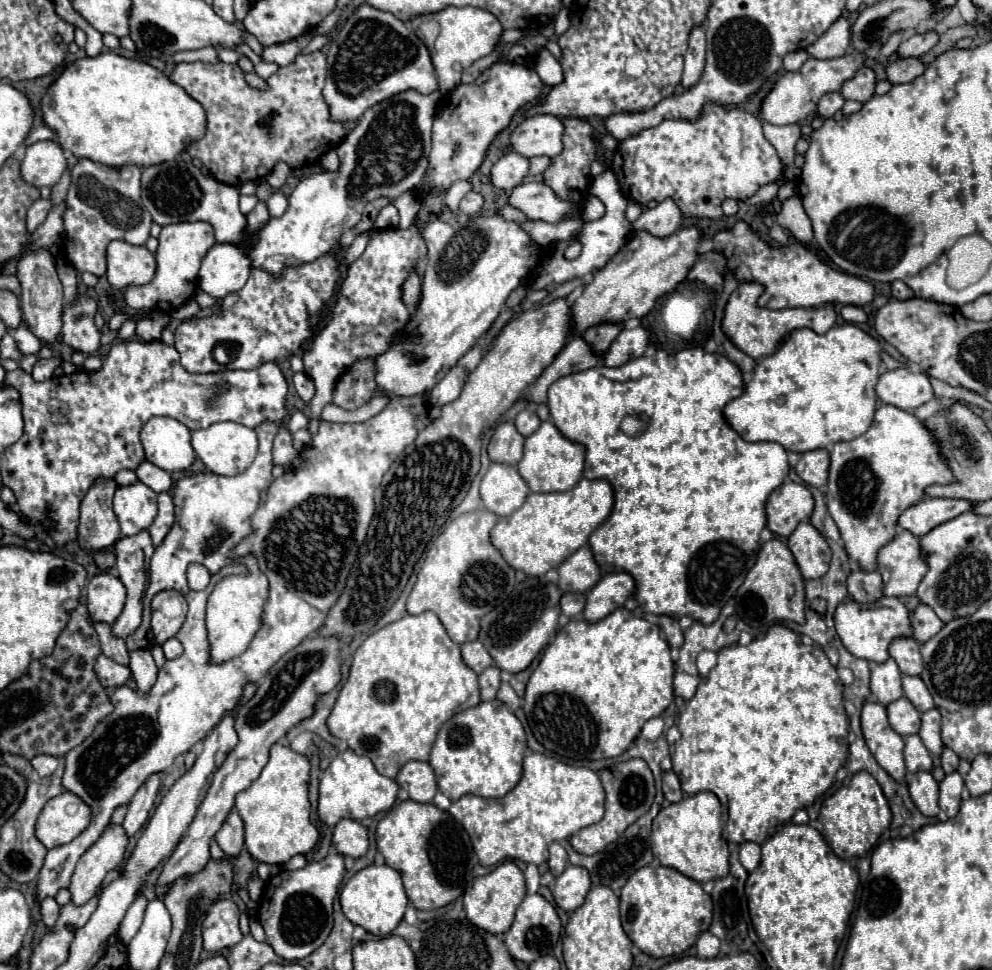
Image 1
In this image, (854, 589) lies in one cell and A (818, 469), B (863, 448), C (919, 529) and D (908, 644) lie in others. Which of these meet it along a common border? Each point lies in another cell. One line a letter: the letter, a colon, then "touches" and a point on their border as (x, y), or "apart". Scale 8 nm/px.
A: apart
B: touches (866, 570)
C: apart
D: apart

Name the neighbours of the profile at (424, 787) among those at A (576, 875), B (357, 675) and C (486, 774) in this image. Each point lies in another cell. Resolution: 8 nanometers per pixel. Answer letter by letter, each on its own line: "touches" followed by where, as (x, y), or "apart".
A: apart
B: touches (409, 761)
C: touches (434, 774)

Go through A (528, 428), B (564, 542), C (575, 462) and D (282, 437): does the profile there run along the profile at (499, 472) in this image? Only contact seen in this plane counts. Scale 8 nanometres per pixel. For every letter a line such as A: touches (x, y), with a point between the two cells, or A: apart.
A: apart
B: touches (515, 509)
C: touches (523, 479)
D: apart

